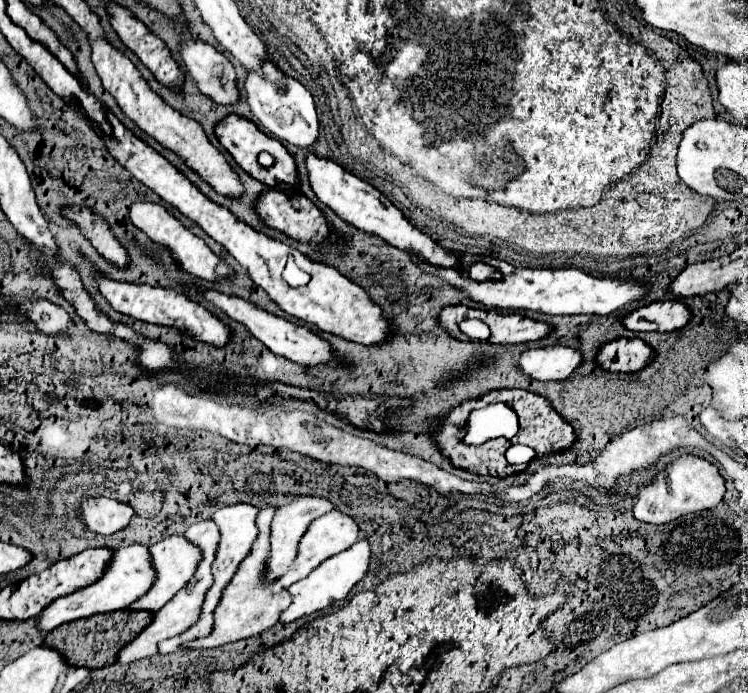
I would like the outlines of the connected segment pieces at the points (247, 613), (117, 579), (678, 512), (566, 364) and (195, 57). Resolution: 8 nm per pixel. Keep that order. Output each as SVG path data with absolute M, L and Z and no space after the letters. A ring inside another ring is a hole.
M275 508L259 510L257 540L253 542L249 556L245 556L245 560L239 564L233 580L221 592L221 600L219 600L215 614L213 614L213 632L201 640L193 640L189 644L183 644L183 648L215 648L215 646L221 646L227 642L237 642L243 638L257 636L263 630L275 626L279 620L279 614L289 606L289 602L291 602L289 592L281 590L281 592L273 594L269 590L273 586L273 582L265 582L263 570L261 570L261 568L265 568L265 560L269 558L269 524L271 524L273 512L275 512Z
M133 544L127 548L119 548L113 552L113 558L109 566L105 568L105 574L91 586L85 586L69 596L57 598L53 604L49 604L41 614L33 616L31 620L37 620L37 628L43 632L51 632L61 624L79 620L79 618L89 618L95 614L105 614L105 612L115 612L115 610L125 610L129 604L133 604L139 596L143 596L155 580L155 572L151 566L151 558L147 552L147 546Z
M681 456L673 462L671 482L665 482L665 476L661 478L661 474L659 474L651 484L647 484L639 490L633 512L639 522L667 524L685 514L711 510L723 500L723 496L725 496L725 480L719 474L717 466L713 466L711 462L707 462L703 458Z
M545 346L527 350L519 358L519 368L535 380L567 380L583 364L579 350L569 346Z
M183 40L183 60L197 88L213 102L229 106L241 100L237 78L231 62L213 46L195 40Z

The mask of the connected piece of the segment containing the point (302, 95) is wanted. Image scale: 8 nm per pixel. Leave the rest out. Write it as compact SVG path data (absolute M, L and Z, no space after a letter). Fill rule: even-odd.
M269 62L263 66L263 74L265 78L257 74L247 74L245 90L247 90L247 102L253 114L275 138L289 142L293 146L299 146L303 150L311 150L319 136L319 122L317 122L317 112L315 112L311 94L305 90L303 84L299 84L291 76L285 76L279 68L275 68ZM277 86L285 86L285 92L277 92Z

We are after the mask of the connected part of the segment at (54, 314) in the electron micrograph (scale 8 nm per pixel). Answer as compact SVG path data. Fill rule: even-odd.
M35 300L35 302L25 302L19 308L21 314L25 314L29 320L33 320L37 324L37 328L41 332L45 332L47 336L55 336L57 332L63 332L71 326L71 318L69 314L57 306L51 304L47 300Z

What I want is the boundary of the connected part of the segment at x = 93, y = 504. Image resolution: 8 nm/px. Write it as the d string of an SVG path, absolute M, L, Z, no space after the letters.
M89 498L83 500L81 514L89 530L103 536L111 536L129 524L133 510L131 506L111 498Z

